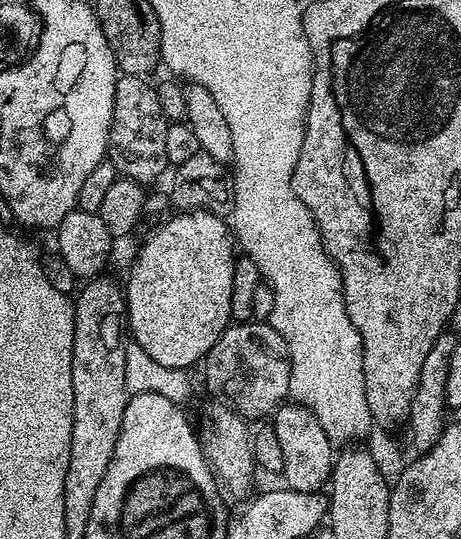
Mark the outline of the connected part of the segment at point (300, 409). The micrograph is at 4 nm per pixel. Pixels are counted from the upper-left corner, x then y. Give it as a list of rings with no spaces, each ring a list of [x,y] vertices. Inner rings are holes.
[[[282,404],[272,415],[271,425],[283,451],[284,485],[297,493],[320,491],[332,479],[335,461],[335,443],[323,432],[323,424],[305,406]]]

